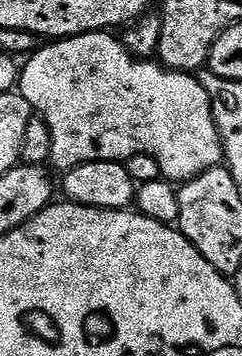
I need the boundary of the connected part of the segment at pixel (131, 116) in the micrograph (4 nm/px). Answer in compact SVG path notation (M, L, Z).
M94 32L91 34L76 34L73 38L62 38L48 43L49 46L38 48L28 55L29 62L19 74L19 92L31 104L31 108L40 117L45 119L45 123L51 128L51 156L49 162L54 171L68 172L74 170L76 166L82 166L88 162L119 162L124 163L125 159L136 154L146 154L151 156L159 164L161 176L164 181L174 184L184 184L190 182L192 178L197 178L203 172L211 168L222 165L223 147L221 144L221 133L217 130L217 125L213 119L213 105L207 96L207 92L201 86L200 81L192 73L180 70L168 70L166 66L158 64L153 60L137 58L125 47L124 41L120 37L112 38L114 35L109 32Z

